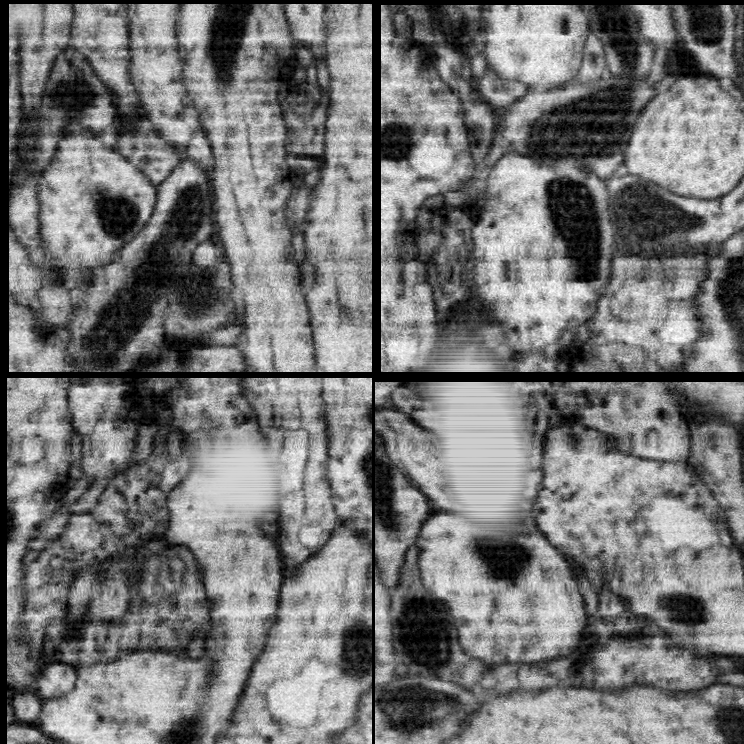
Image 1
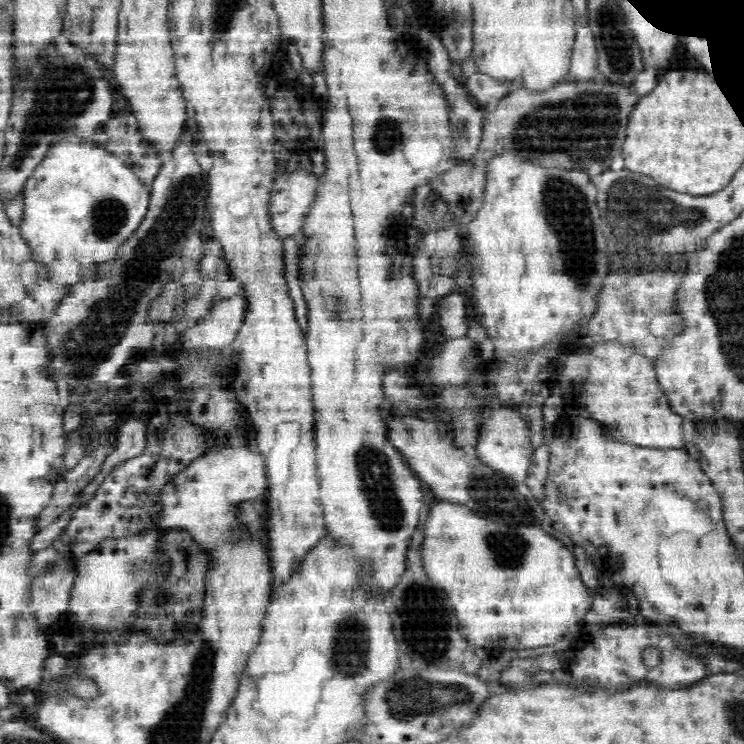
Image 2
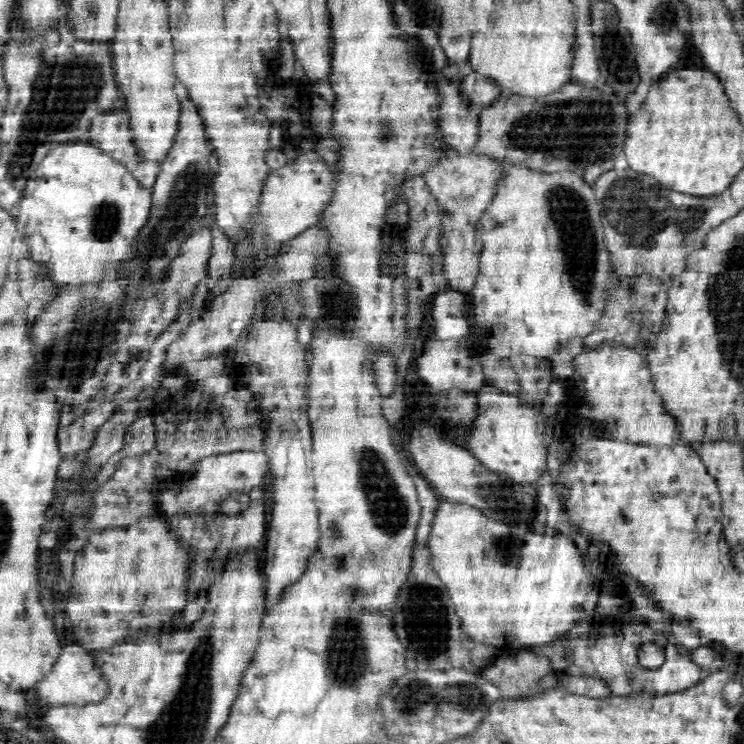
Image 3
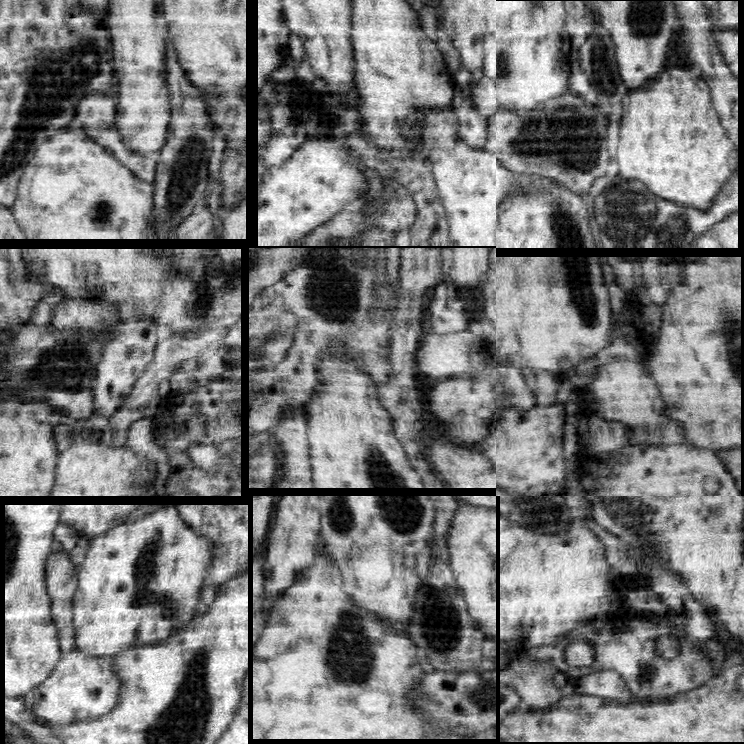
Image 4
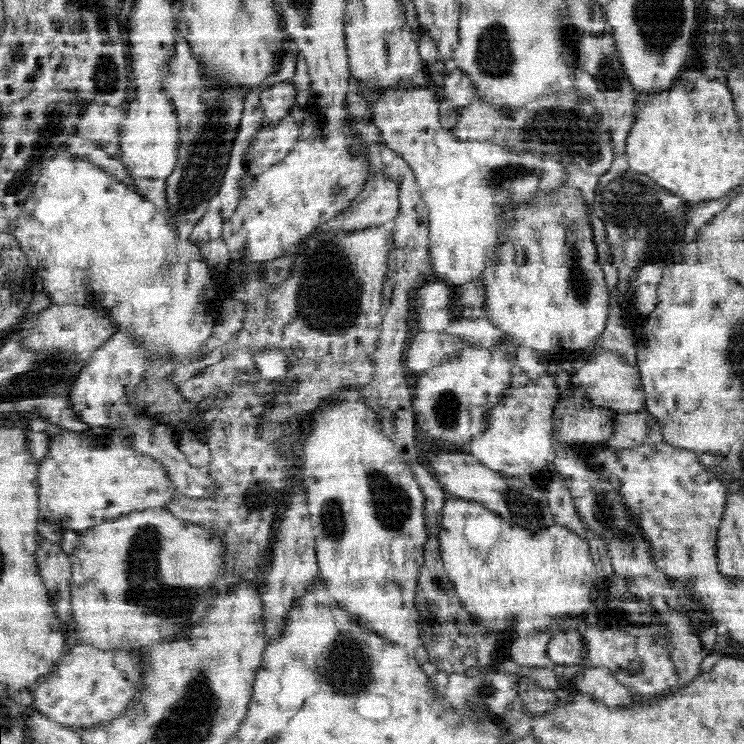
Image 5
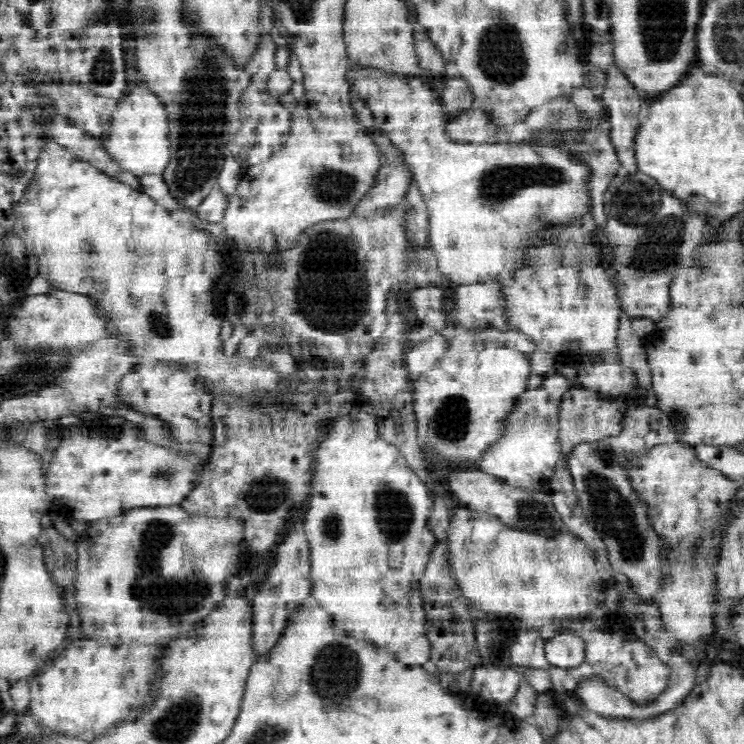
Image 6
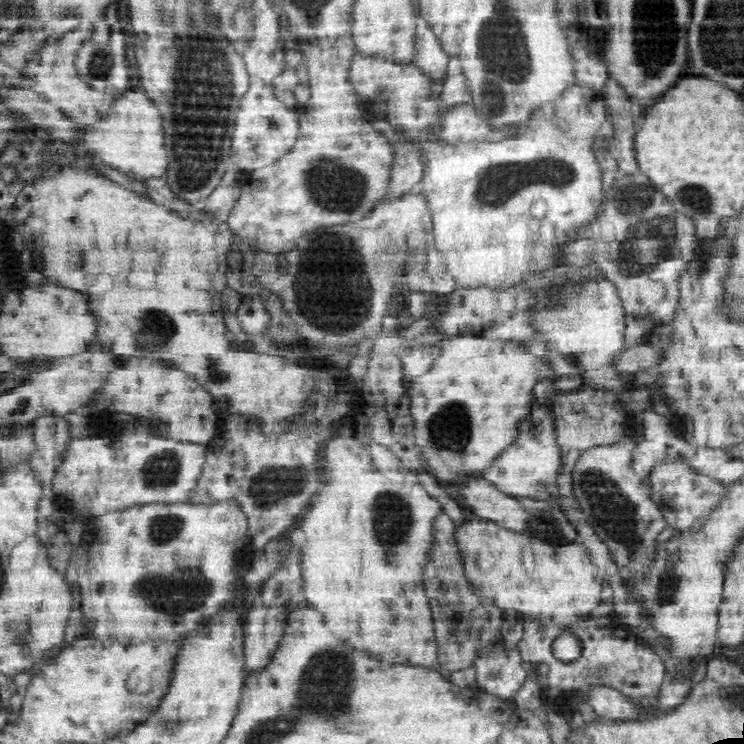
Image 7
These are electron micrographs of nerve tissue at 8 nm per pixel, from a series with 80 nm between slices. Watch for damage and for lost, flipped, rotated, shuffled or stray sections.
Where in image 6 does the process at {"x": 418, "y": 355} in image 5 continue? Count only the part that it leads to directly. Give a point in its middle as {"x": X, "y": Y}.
{"x": 422, "y": 357}

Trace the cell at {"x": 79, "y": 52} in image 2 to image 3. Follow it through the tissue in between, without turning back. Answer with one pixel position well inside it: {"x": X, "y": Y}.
{"x": 57, "y": 81}

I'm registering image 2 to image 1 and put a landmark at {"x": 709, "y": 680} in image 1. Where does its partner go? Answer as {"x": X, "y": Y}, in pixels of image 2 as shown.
{"x": 706, "y": 670}

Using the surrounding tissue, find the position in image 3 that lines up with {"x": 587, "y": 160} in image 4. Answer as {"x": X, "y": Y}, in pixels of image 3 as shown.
{"x": 597, "y": 155}

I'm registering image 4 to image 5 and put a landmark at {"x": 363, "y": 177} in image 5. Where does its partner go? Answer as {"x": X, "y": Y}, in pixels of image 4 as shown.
{"x": 376, "y": 177}

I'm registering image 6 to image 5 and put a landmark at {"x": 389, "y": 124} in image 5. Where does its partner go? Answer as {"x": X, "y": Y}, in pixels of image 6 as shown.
{"x": 390, "y": 126}

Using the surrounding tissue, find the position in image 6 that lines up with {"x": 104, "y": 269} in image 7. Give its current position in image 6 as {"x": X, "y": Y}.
{"x": 106, "y": 271}

